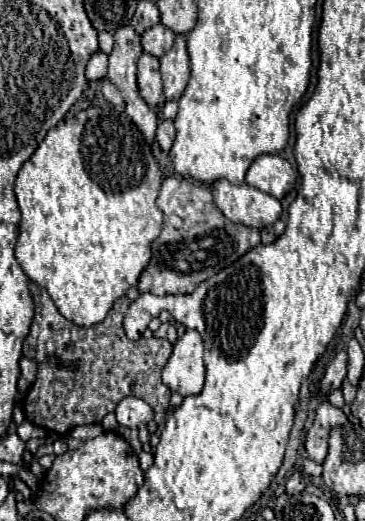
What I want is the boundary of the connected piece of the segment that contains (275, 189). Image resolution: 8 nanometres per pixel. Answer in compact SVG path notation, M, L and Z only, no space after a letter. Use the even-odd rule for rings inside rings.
M260 155L250 165L246 183L270 193L276 199L282 199L282 195L286 195L296 185L296 173L292 165L280 155Z

